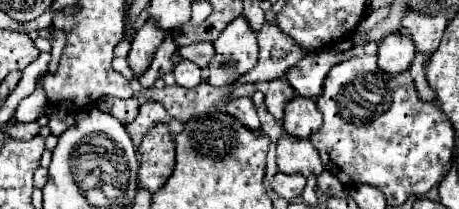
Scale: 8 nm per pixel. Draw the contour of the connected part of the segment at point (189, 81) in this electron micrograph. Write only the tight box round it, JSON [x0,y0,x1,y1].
[174,60,202,90]

